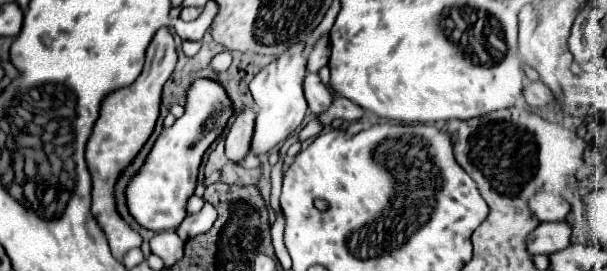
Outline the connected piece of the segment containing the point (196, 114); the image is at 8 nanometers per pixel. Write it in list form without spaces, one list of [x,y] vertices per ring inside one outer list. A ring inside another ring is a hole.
[[[198,79],[190,85],[184,115],[176,119],[172,127],[164,127],[160,131],[144,165],[126,187],[126,205],[138,225],[150,231],[178,229],[178,225],[186,217],[186,201],[192,197],[196,187],[202,155],[210,147],[210,143],[222,133],[230,115],[232,105],[220,83],[210,79]],[[210,119],[212,127],[208,127]]]

